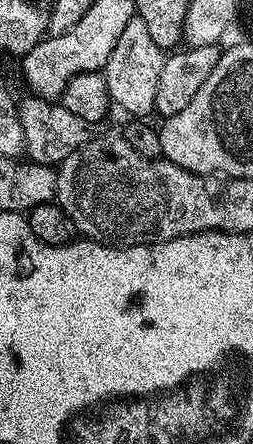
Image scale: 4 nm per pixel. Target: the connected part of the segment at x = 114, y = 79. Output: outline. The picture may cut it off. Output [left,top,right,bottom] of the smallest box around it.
[102,18,165,118]

